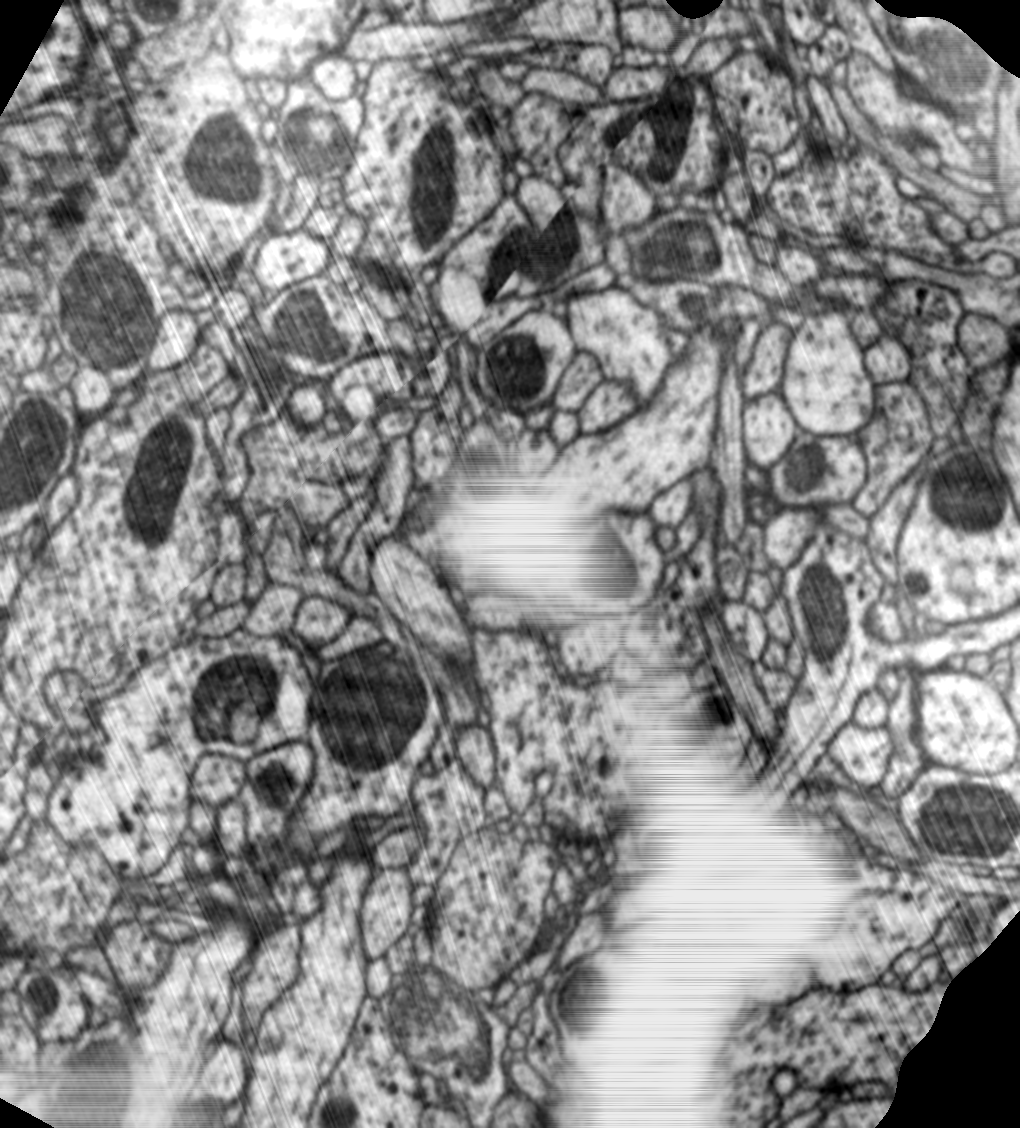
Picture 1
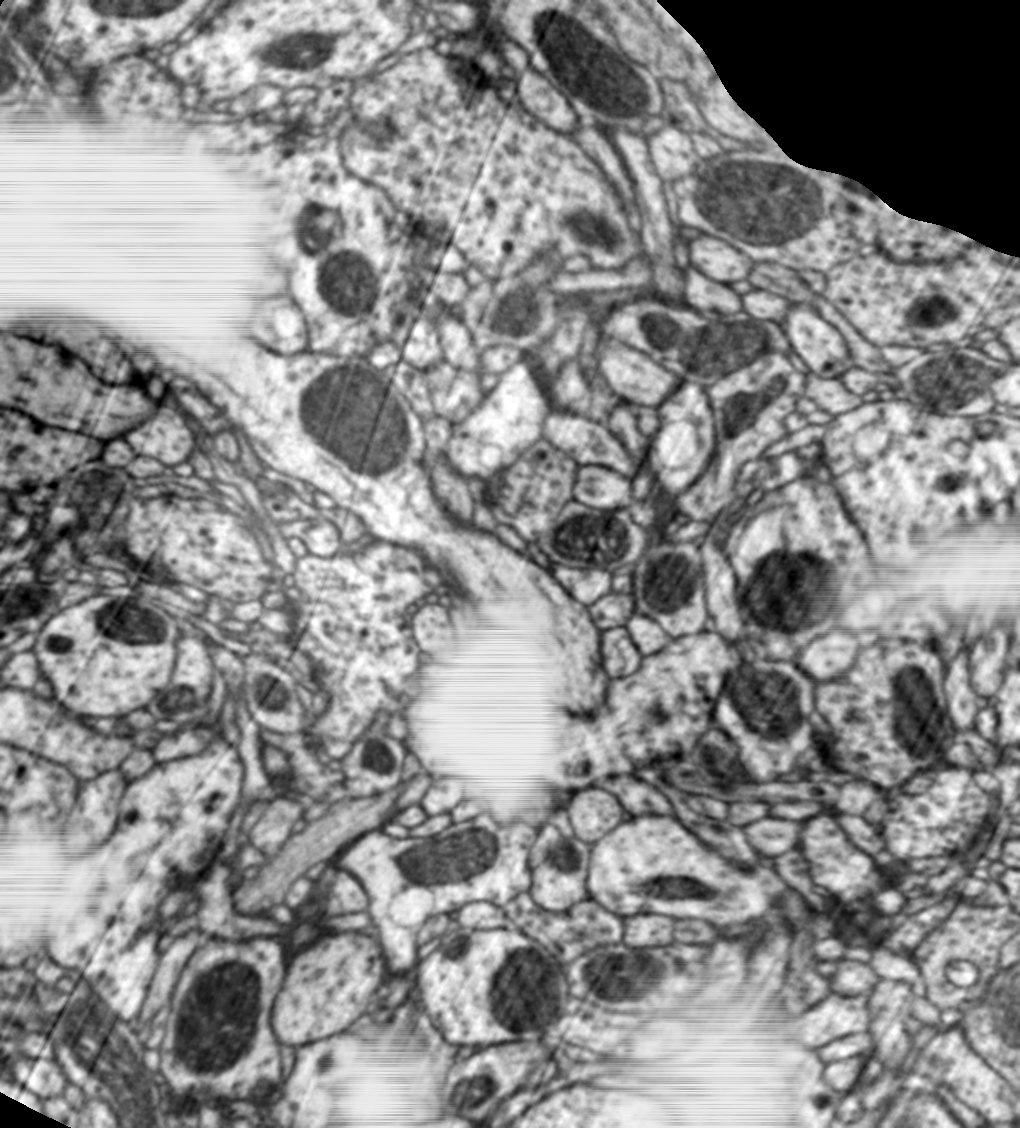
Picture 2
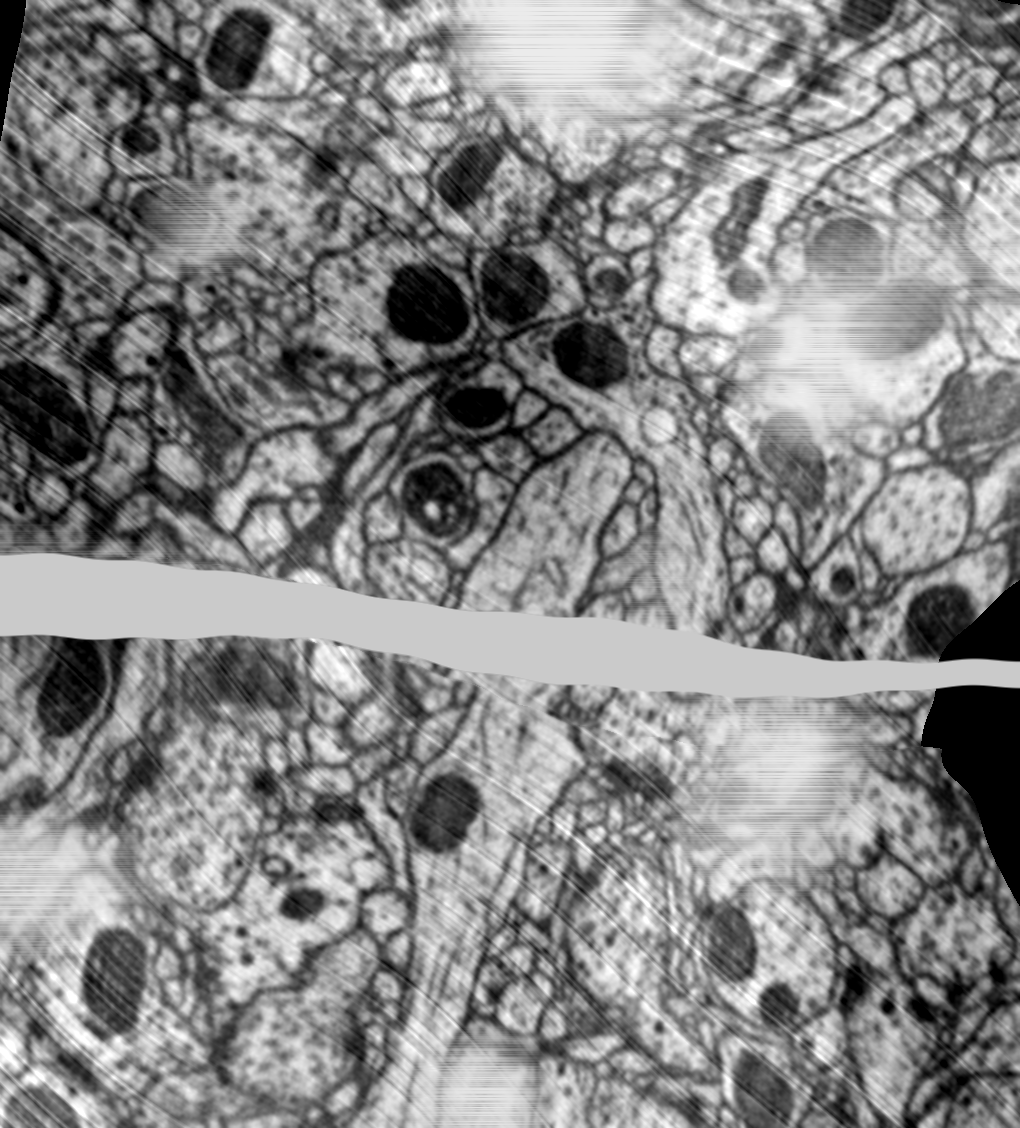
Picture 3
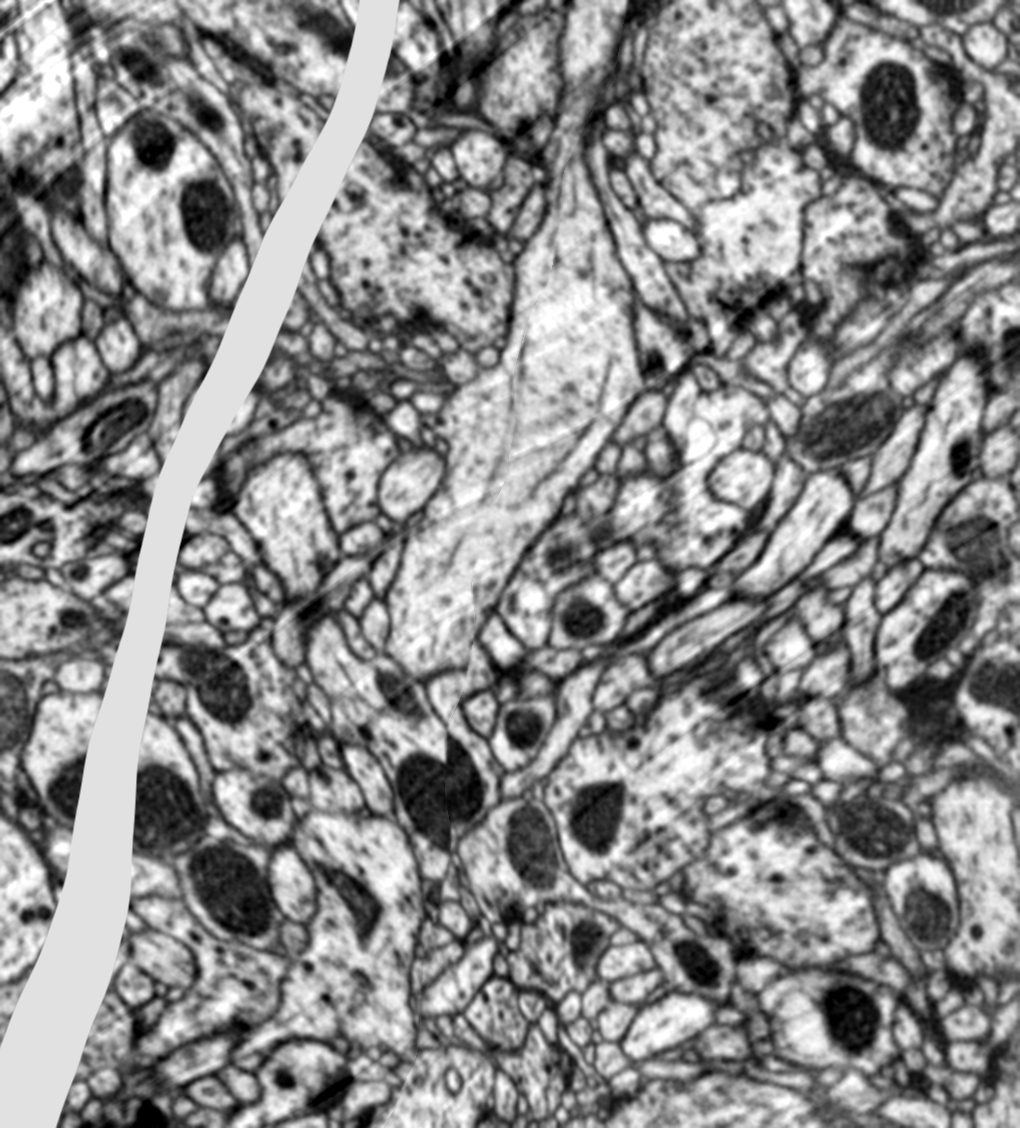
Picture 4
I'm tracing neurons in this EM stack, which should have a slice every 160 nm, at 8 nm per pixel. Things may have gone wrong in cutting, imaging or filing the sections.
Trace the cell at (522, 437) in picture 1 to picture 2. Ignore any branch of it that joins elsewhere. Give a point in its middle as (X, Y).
(590, 585)

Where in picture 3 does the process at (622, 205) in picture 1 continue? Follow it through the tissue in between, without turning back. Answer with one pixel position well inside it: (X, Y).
(450, 249)

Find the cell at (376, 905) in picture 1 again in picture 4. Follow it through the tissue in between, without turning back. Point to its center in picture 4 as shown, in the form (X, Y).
(480, 156)

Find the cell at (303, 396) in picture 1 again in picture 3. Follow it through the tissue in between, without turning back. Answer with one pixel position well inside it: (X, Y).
(267, 529)

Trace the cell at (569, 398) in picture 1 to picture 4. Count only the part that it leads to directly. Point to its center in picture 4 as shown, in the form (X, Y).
(481, 713)

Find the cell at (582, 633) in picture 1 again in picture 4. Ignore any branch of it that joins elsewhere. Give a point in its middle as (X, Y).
(406, 484)

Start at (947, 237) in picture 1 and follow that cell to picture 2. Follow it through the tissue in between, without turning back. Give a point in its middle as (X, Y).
(854, 979)

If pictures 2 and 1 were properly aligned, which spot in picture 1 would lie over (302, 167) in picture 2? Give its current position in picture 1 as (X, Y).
(118, 747)

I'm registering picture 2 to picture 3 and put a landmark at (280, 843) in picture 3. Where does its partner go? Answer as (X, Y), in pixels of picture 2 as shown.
(378, 231)

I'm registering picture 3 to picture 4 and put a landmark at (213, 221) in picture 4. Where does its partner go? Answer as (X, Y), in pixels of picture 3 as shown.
(735, 946)

